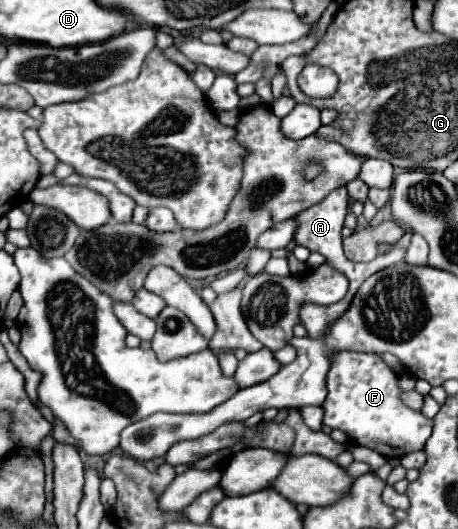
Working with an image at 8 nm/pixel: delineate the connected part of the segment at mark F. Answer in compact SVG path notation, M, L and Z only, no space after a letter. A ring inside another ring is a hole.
M339 353L327 375L327 391L323 423L345 431L357 445L379 451L385 457L399 457L421 451L431 437L433 421L401 401L403 391L399 389L399 377L377 353Z

